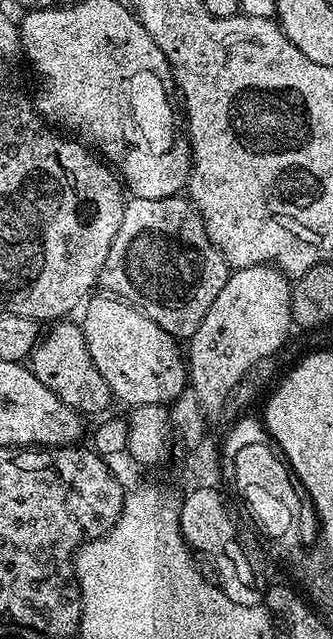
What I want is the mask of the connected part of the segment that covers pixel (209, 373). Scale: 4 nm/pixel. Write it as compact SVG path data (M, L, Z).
M247 266L229 273L222 292L186 346L190 388L205 411L222 409L224 401L237 393L238 385L263 358L283 351L294 330L292 287L288 275L274 266Z

